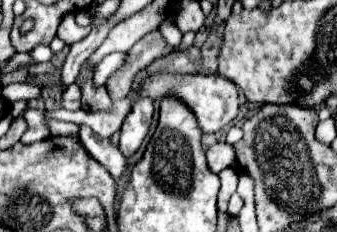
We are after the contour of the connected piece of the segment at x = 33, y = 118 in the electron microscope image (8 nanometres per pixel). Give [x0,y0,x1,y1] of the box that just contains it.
[22,108,50,144]

